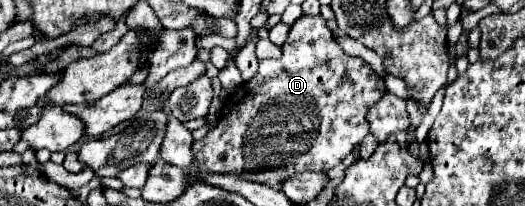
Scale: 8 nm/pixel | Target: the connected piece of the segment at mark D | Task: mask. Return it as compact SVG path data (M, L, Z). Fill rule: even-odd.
M300 16L288 32L286 42L282 44L280 58L264 58L260 60L260 68L256 76L244 82L232 96L226 98L218 124L208 130L208 134L192 144L192 152L196 154L196 162L192 170L186 172L190 182L198 182L198 170L214 170L214 172L232 172L238 178L248 178L252 182L268 184L268 172L272 172L272 158L276 154L284 154L284 164L288 164L290 172L328 172L336 164L340 164L358 142L364 140L368 130L366 114L368 110L384 96L386 86L384 80L366 64L362 58L348 56L340 44L336 42L332 30L326 20L318 16ZM298 144L308 144L308 150L298 152Z

